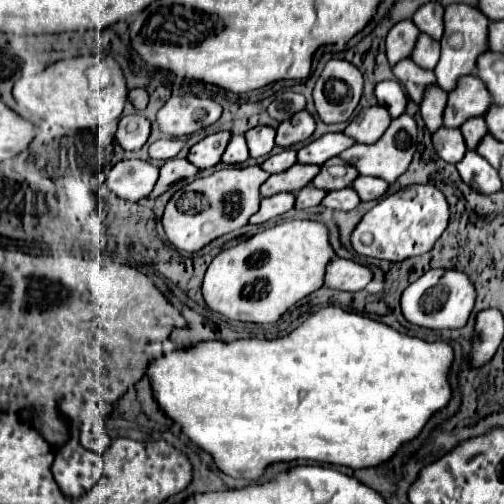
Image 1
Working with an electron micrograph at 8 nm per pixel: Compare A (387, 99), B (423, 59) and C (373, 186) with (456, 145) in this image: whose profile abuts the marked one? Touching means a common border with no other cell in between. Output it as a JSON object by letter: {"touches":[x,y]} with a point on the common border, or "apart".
{"A":"apart","B":"apart","C":"apart"}

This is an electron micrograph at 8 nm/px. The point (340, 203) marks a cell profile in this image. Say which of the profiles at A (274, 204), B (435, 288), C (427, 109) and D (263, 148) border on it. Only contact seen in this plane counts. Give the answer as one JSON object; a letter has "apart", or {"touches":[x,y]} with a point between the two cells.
{"A":"apart","B":"apart","C":"apart","D":"apart"}

